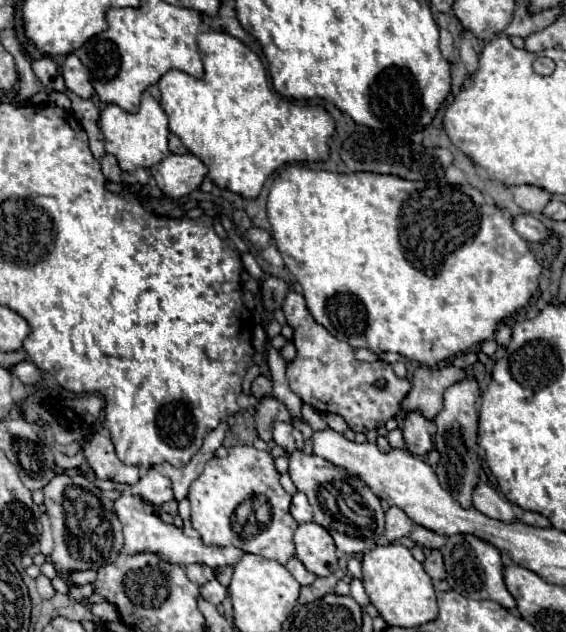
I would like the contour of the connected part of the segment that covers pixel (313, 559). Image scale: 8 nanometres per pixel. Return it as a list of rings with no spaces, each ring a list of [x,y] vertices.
[[[302,523],[294,533],[296,557],[304,563],[304,567],[318,575],[326,577],[338,569],[336,545],[332,535],[320,527],[318,523]]]

